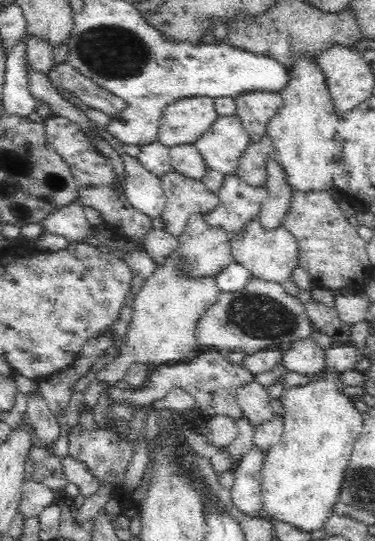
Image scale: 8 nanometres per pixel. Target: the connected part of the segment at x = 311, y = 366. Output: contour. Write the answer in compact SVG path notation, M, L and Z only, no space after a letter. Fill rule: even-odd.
M300 339L291 344L282 361L287 371L312 375L325 365L325 351L311 339Z

